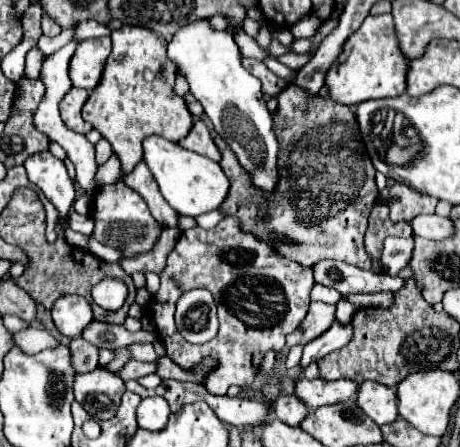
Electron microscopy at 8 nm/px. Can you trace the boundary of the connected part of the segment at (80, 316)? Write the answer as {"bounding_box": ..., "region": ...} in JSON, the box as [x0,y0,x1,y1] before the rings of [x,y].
{"bounding_box":[52,294,94,340],"region":[[[70,294],[56,300],[56,306],[52,308],[52,320],[60,330],[60,334],[72,340],[82,336],[84,328],[94,320],[94,316],[84,296]]]}

